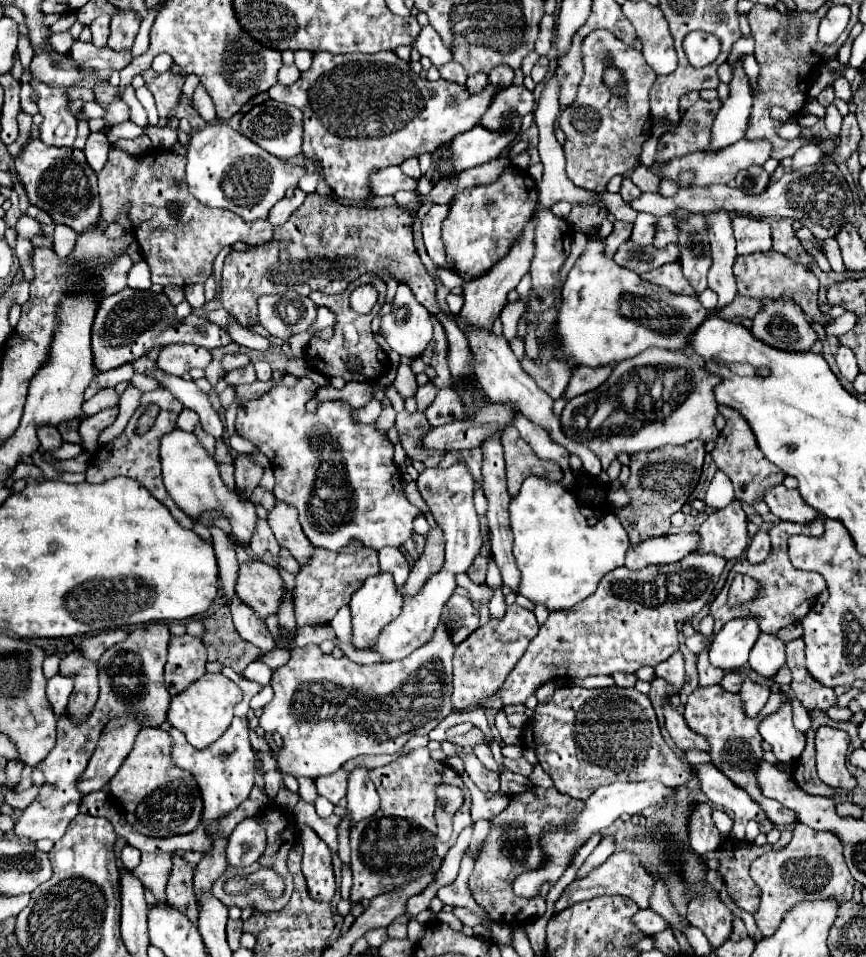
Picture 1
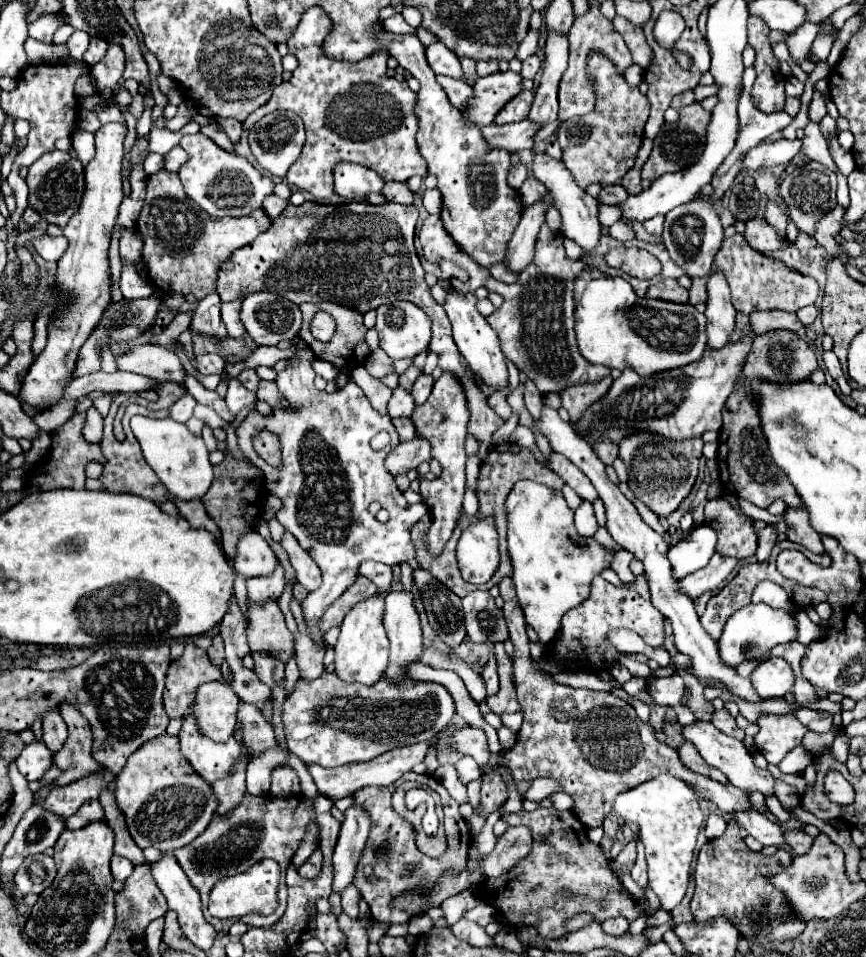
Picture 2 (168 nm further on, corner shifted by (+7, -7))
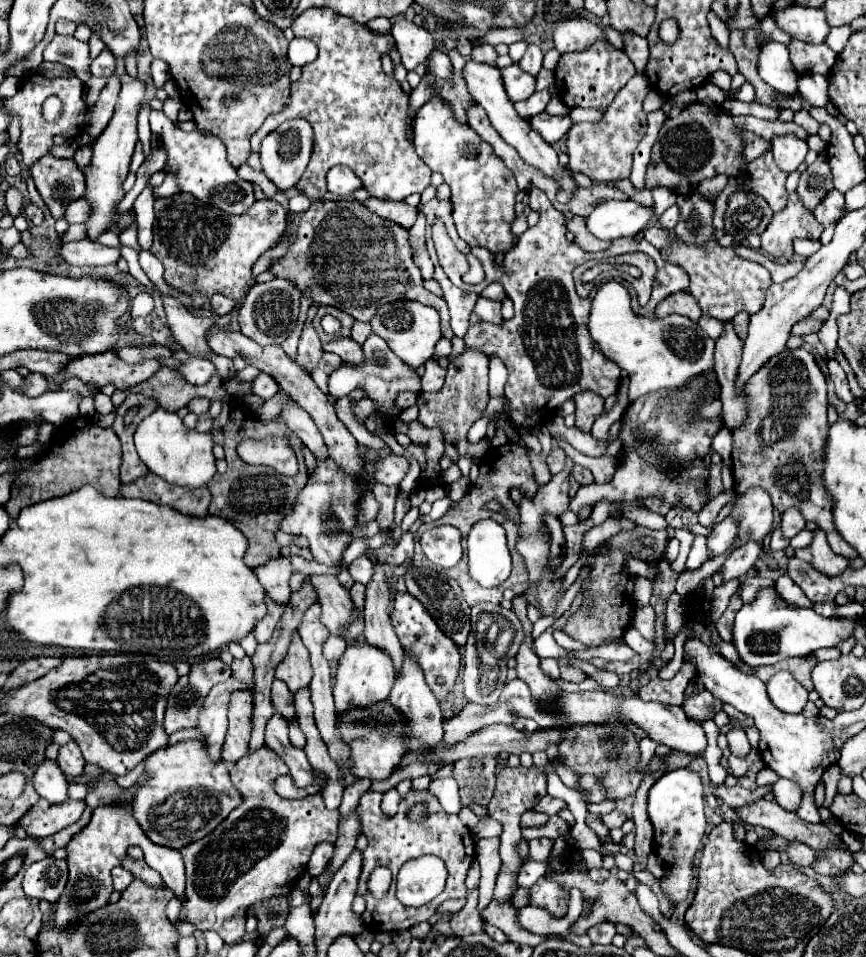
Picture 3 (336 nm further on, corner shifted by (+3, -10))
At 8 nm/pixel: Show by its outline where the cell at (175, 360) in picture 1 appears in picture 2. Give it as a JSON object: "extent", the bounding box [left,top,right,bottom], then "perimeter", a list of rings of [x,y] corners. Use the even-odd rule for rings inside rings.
{"extent":[116,345,184,381],"perimeter":[[[136,345],[128,353],[116,357],[120,371],[130,371],[136,375],[150,377],[154,381],[184,381],[184,365],[174,351],[158,345]]]}

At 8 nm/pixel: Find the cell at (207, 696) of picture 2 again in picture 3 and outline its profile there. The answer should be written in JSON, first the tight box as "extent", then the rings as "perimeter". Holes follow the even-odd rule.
{"extent":[222,690,252,762],"perimeter":[[[236,690],[230,694],[228,732],[222,746],[226,762],[238,762],[248,752],[248,732],[252,730],[252,692]]]}

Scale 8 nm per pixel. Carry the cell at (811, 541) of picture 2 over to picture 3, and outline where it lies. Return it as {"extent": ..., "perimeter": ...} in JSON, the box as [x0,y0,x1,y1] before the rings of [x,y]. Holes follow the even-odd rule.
{"extent":[794,528,848,576],"perimeter":[[[816,528],[812,542],[806,548],[798,548],[794,554],[798,558],[804,558],[808,562],[812,562],[820,572],[828,574],[828,576],[836,576],[840,572],[844,572],[844,568],[848,566],[848,560],[844,556],[838,556],[832,552],[832,548],[826,542],[826,536],[820,528]]]}

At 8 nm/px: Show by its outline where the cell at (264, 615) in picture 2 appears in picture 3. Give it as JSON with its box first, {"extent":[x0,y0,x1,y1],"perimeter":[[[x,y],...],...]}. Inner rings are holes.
{"extent":[276,632,312,692],"perimeter":[[[298,632],[292,634],[288,654],[282,658],[282,662],[276,666],[276,678],[288,684],[292,692],[298,688],[304,688],[312,680],[312,666],[310,666],[310,656],[308,650],[304,648]]]}

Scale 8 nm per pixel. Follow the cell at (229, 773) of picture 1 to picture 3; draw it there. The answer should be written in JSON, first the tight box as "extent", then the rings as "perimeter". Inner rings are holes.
{"extent":[198,678,246,762],"perimeter":[[[234,678],[222,682],[222,684],[216,684],[202,708],[200,708],[200,716],[198,716],[198,730],[202,732],[202,742],[206,746],[206,752],[210,756],[212,762],[220,762],[222,756],[220,756],[220,748],[222,748],[222,742],[224,742],[224,734],[226,734],[226,728],[228,728],[228,718],[226,718],[226,712],[228,712],[228,696],[230,692],[234,690],[244,690],[246,686]]]}

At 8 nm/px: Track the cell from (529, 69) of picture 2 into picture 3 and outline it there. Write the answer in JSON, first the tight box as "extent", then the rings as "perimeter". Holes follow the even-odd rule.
{"extent":[518,44,542,76],"perimeter":[[[530,44],[528,50],[526,50],[526,54],[524,54],[524,58],[518,62],[518,66],[524,72],[536,76],[540,72],[540,68],[542,68],[542,50],[536,44]]]}

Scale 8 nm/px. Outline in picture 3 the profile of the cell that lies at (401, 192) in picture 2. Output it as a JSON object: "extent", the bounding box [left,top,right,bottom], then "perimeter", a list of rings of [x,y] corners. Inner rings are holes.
{"extent":[366,198,416,228],"perimeter":[[[368,198],[366,206],[376,212],[378,216],[384,216],[396,224],[402,224],[404,228],[410,228],[416,222],[416,208],[406,204],[404,200],[380,200],[380,198]]]}

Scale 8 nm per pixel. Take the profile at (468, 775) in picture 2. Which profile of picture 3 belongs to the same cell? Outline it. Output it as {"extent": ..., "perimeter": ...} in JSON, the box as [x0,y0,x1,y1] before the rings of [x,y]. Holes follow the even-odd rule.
{"extent":[428,776,460,812],"perimeter":[[[452,776],[450,778],[436,778],[436,780],[432,780],[428,790],[440,800],[440,804],[442,804],[442,808],[446,812],[458,812],[458,808],[460,808],[458,806],[460,804],[460,800],[458,800],[458,786],[456,786]]]}

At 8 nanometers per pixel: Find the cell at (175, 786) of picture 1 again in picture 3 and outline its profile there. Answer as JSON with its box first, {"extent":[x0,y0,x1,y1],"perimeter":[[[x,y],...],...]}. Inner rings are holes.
{"extent":[130,740,240,850],"perimeter":[[[184,740],[152,752],[144,760],[144,772],[150,778],[136,786],[130,806],[146,838],[154,844],[180,850],[210,834],[240,804],[240,792],[232,786],[226,764],[212,764],[200,740]]]}

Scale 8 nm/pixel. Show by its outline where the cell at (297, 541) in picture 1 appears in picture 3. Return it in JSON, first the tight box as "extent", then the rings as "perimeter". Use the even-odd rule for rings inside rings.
{"extent":[310,574,352,636],"perimeter":[[[312,574],[310,584],[316,600],[322,606],[322,620],[330,634],[340,636],[340,628],[352,618],[352,604],[348,590],[332,574]]]}

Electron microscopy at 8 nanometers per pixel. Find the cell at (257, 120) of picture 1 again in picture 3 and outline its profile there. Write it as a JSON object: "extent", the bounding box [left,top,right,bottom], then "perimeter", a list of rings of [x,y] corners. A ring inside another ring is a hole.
{"extent":[260,118,312,190],"perimeter":[[[300,118],[286,120],[262,140],[262,146],[260,146],[262,170],[276,184],[278,190],[292,188],[292,186],[296,186],[304,168],[308,166],[310,152],[312,152],[312,126]]]}

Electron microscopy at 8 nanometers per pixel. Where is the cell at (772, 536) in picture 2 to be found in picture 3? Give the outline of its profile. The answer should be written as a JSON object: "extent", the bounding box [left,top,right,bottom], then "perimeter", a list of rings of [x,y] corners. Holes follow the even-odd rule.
{"extent":[782,508,806,538],"perimeter":[[[790,508],[788,512],[782,514],[782,534],[786,538],[796,536],[800,530],[804,530],[806,520],[800,518],[800,512],[796,512],[796,508]]]}

